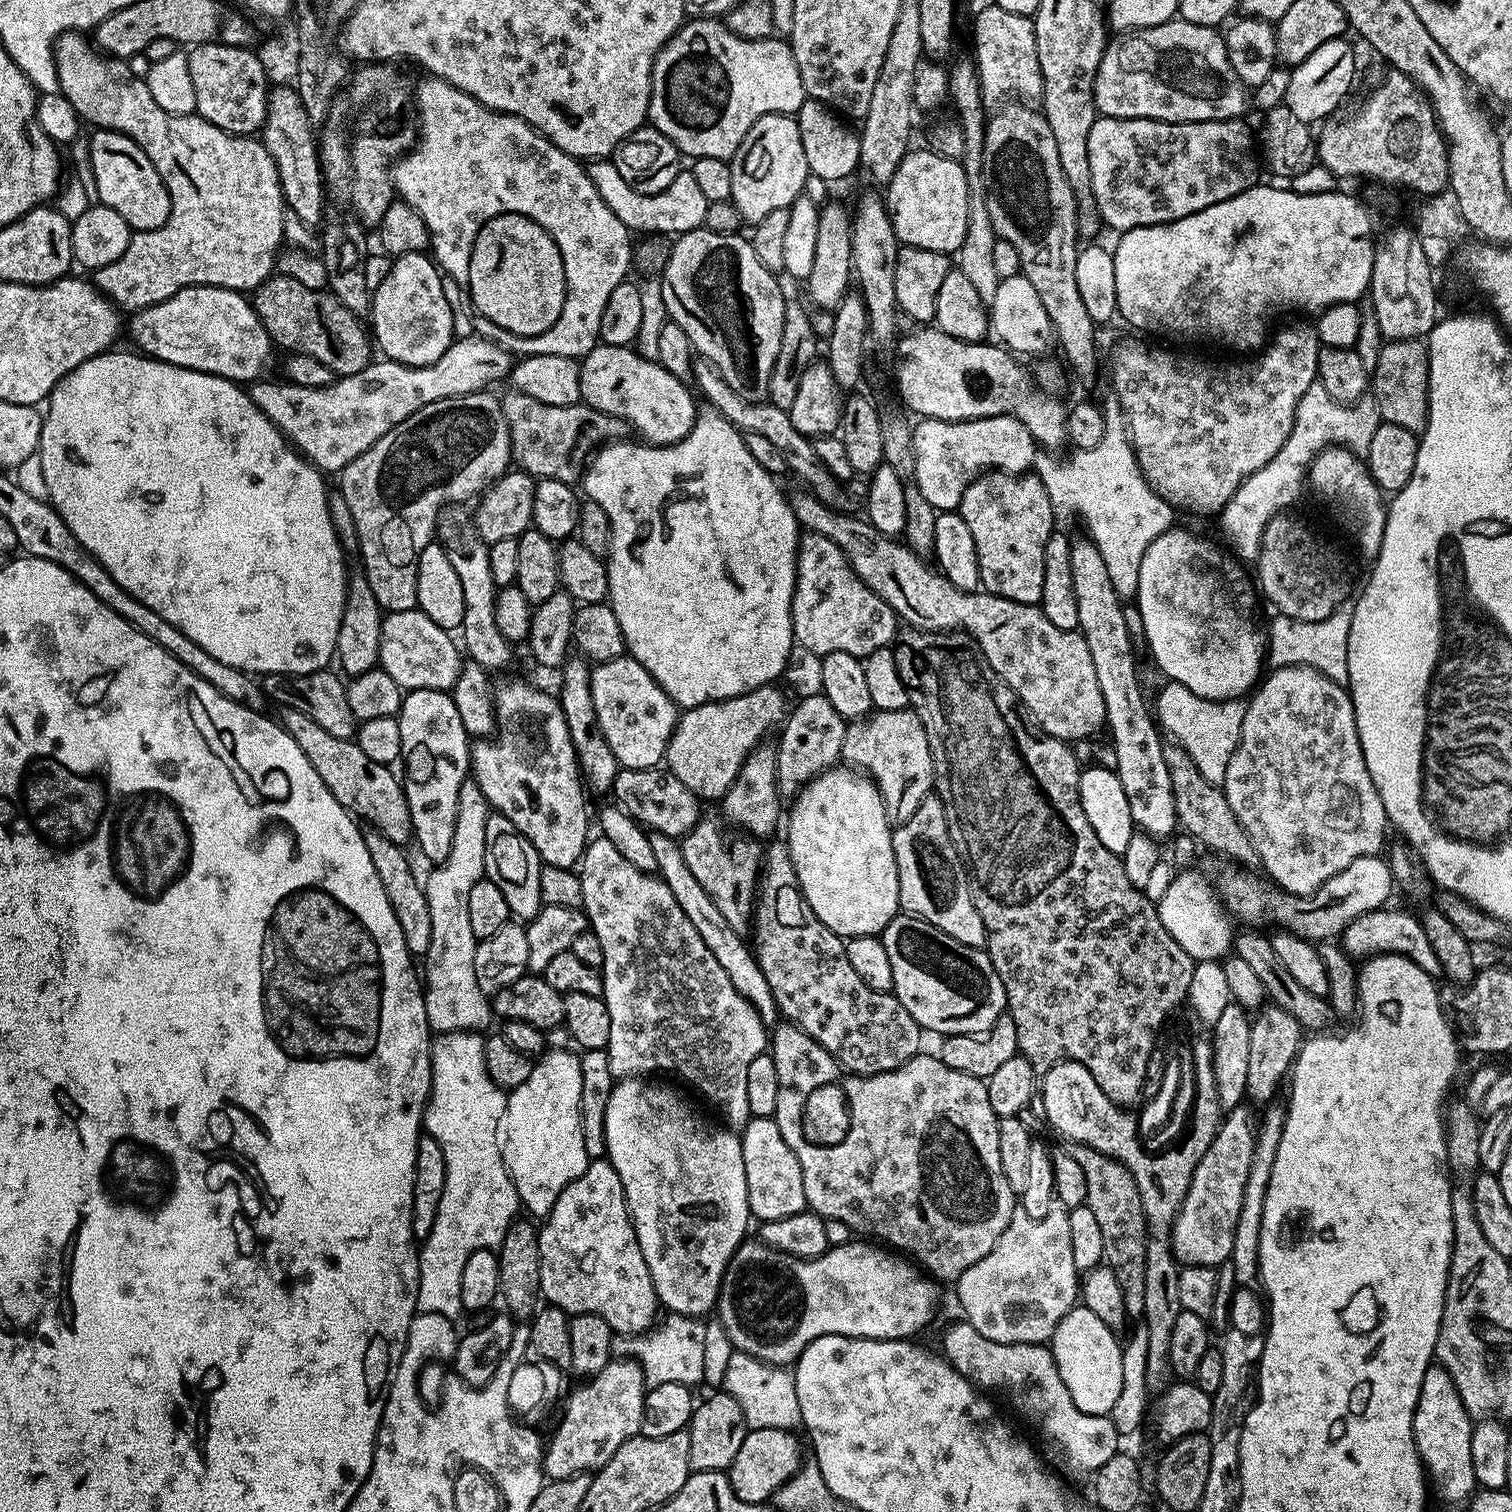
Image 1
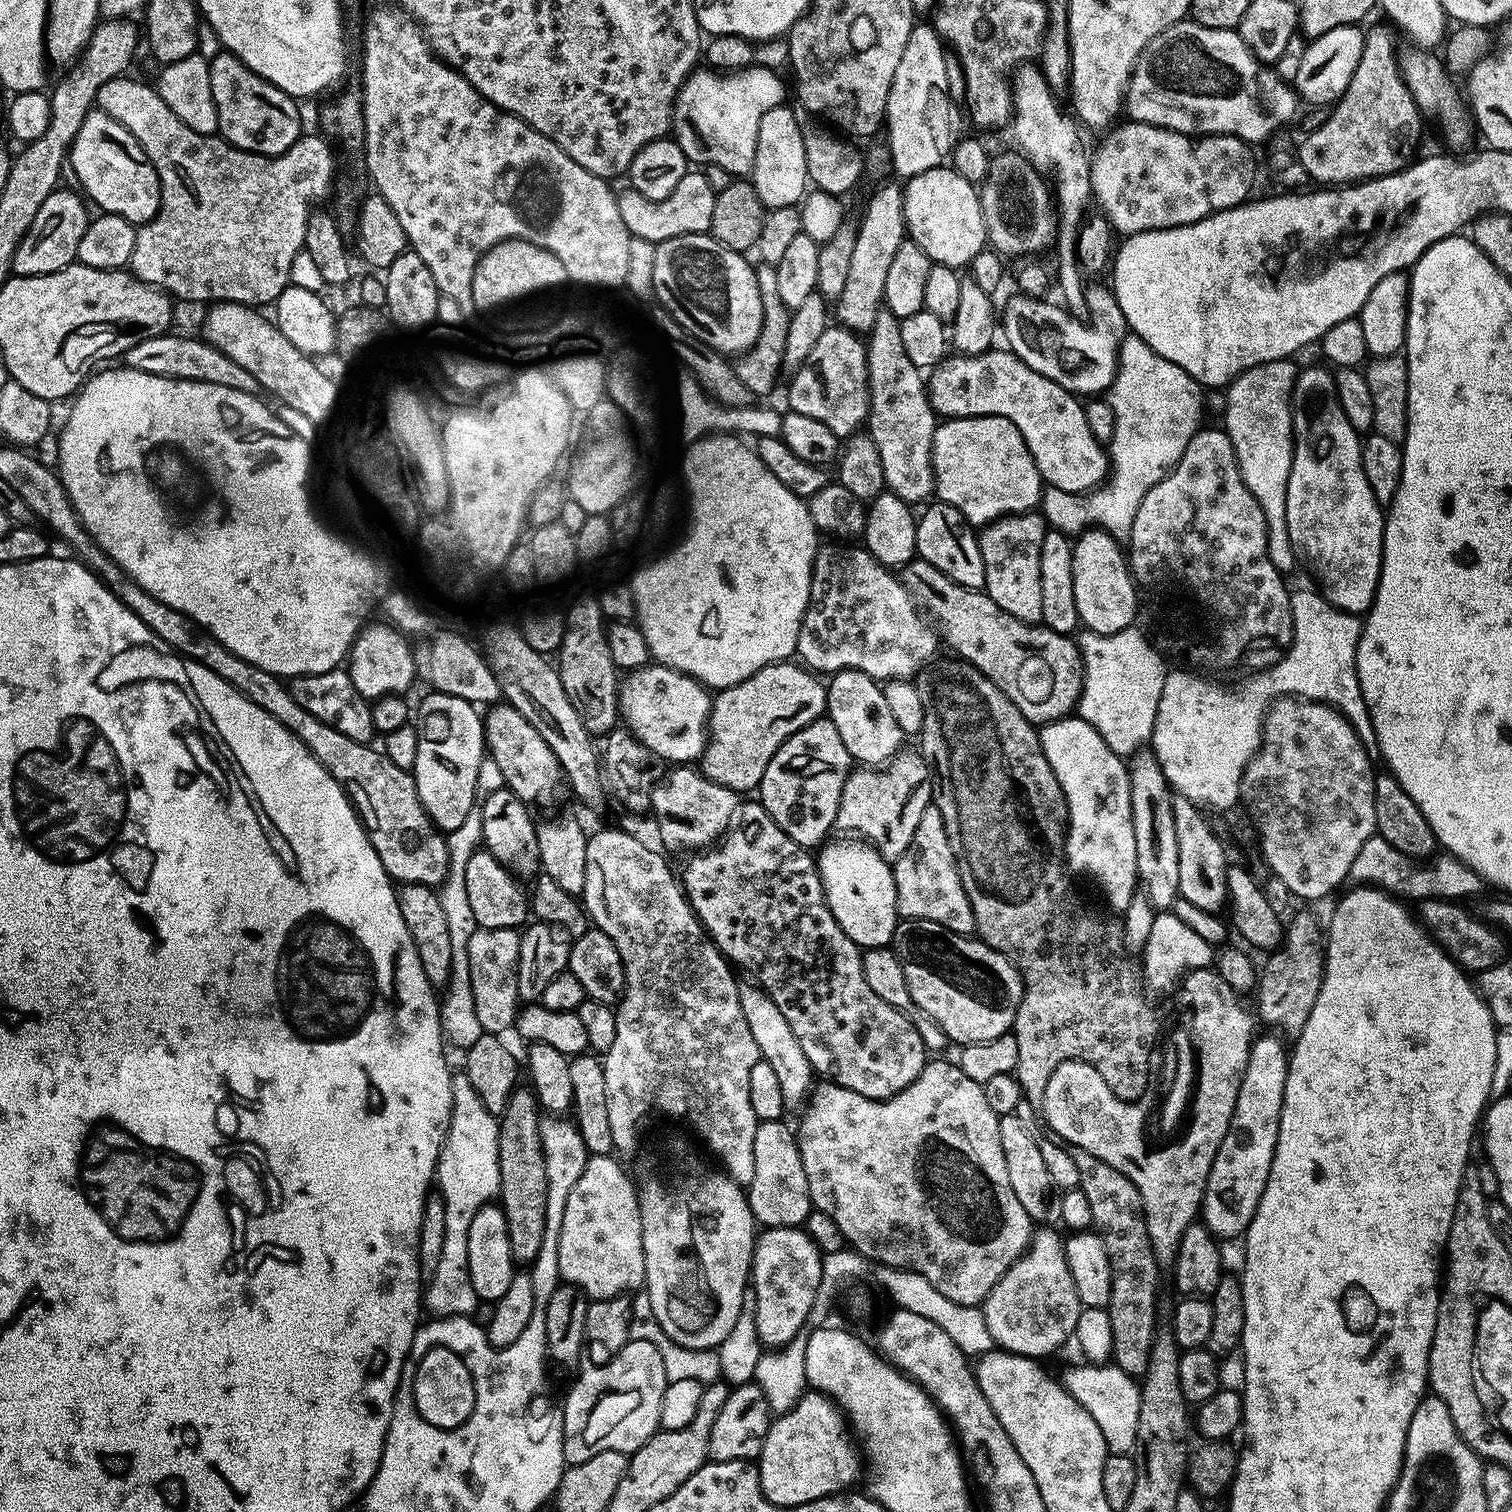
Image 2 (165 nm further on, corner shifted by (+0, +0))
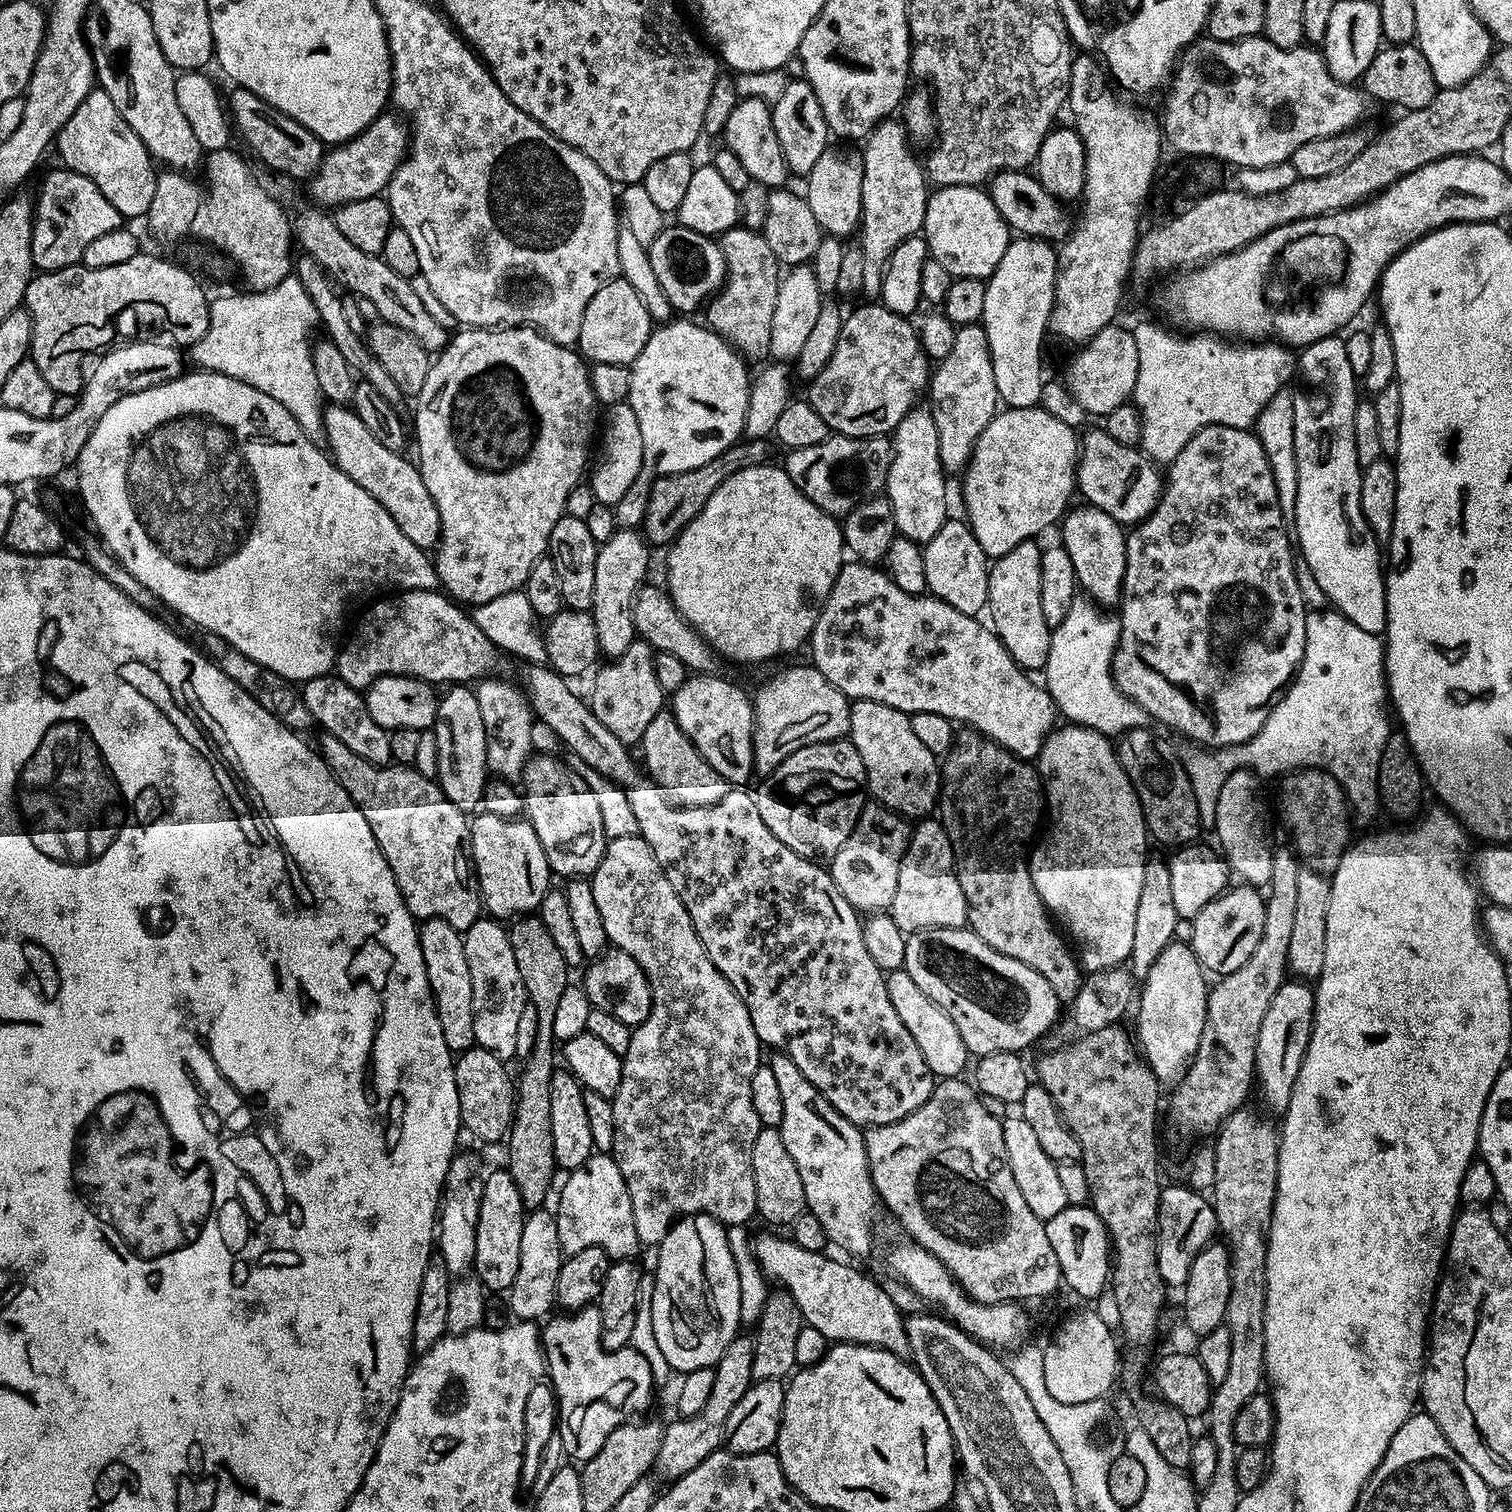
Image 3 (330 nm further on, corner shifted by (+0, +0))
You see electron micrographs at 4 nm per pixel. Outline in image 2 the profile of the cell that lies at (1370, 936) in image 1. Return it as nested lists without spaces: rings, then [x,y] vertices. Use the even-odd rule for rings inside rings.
[[[1428,898],[1418,911],[1418,920],[1440,949],[1469,974],[1479,974],[1499,964],[1506,955],[1505,937],[1490,924],[1485,924],[1475,911],[1467,912],[1460,902]]]

